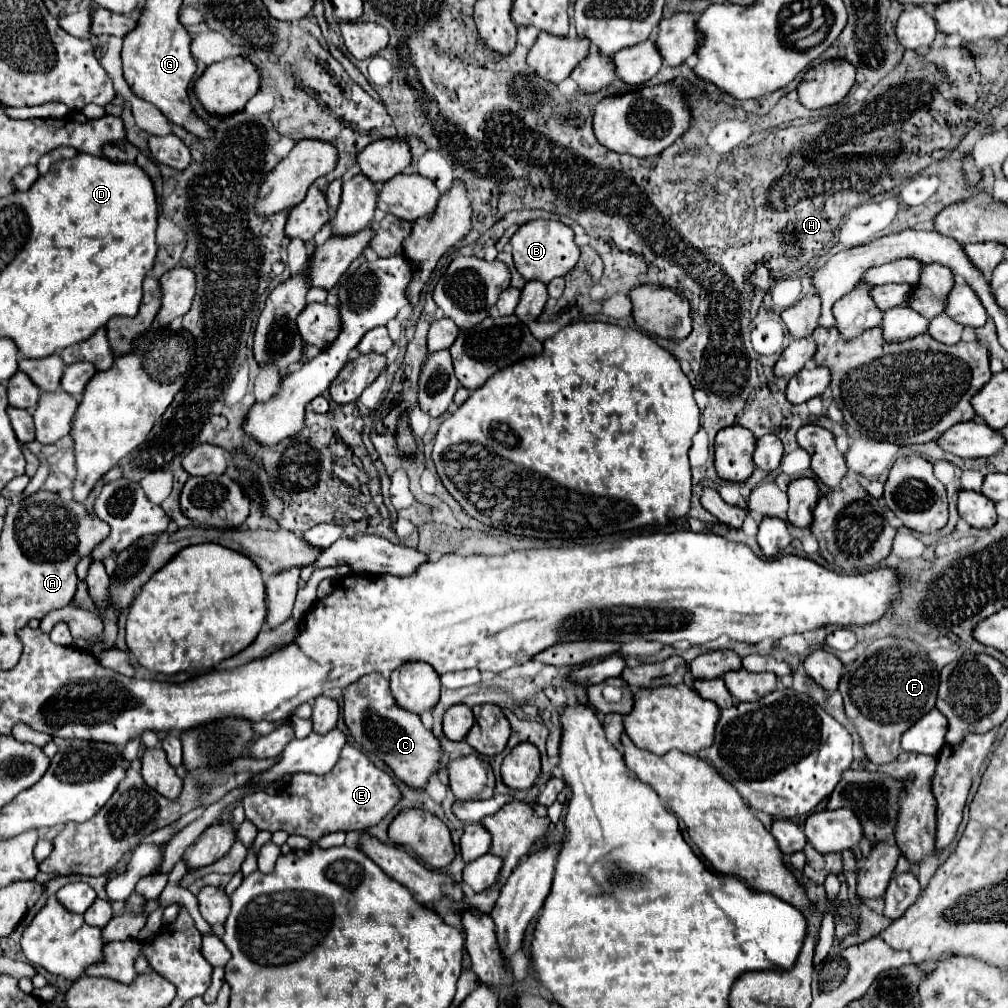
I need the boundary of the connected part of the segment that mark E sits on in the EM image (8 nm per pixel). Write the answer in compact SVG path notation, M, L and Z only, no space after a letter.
M346 745L340 751L340 759L328 775L300 773L292 775L290 785L276 793L252 793L242 805L246 819L256 825L256 829L278 831L284 829L290 835L304 835L310 841L318 841L326 833L334 831L362 831L376 825L390 809L398 803L400 789L390 779L388 773L374 767L374 763L354 745Z

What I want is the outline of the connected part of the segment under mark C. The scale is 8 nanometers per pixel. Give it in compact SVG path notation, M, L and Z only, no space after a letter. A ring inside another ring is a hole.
M364 675L360 683L344 689L344 723L362 751L382 759L406 787L422 789L440 771L442 749L438 739L422 725L418 715L394 703L390 681L384 675Z

